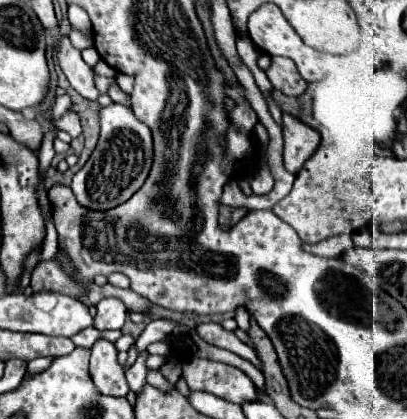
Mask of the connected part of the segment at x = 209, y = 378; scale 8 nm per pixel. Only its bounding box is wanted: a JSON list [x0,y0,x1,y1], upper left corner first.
[183,356,257,402]

